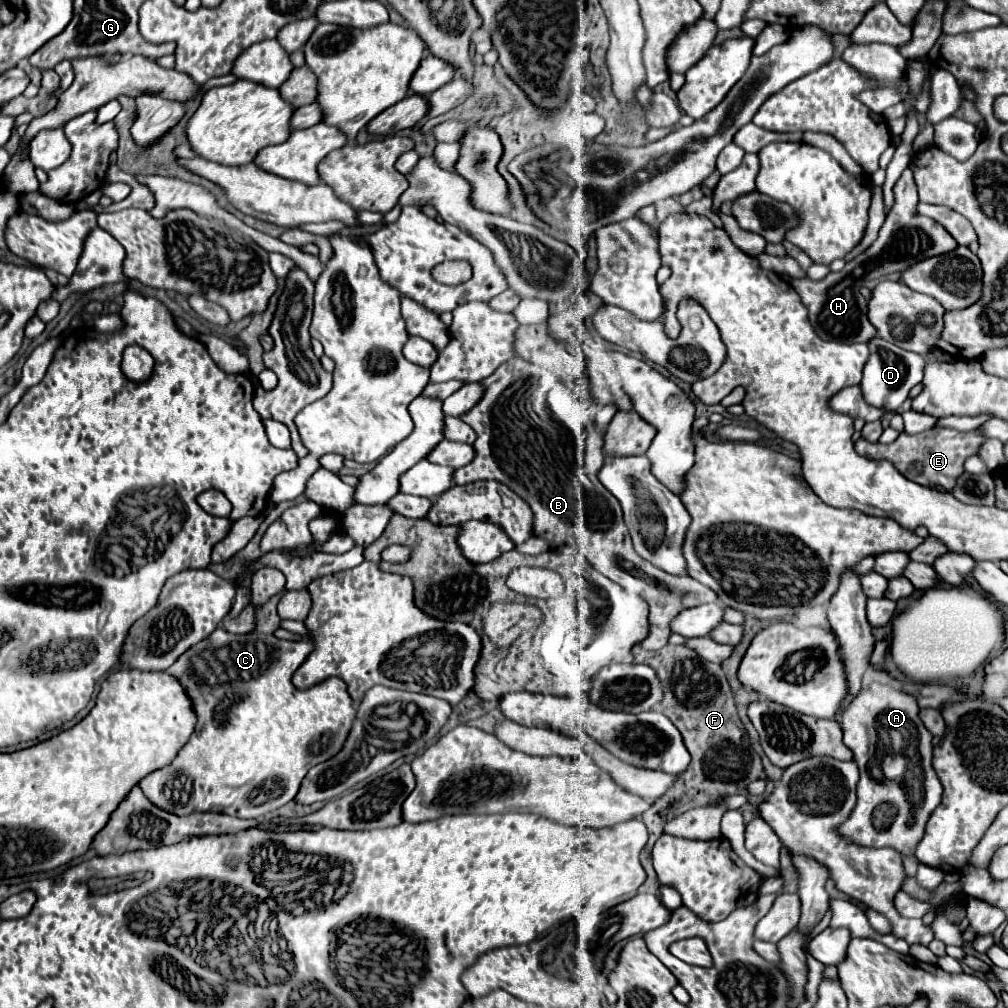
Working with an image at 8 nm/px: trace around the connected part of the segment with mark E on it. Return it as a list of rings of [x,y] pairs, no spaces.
[[[933,427],[917,435],[907,435],[901,433],[895,443],[883,445],[883,443],[869,443],[865,439],[859,439],[855,443],[855,451],[867,459],[887,459],[895,465],[895,469],[907,477],[909,481],[915,481],[925,487],[937,487],[945,491],[953,491],[957,477],[963,471],[963,461],[969,455],[975,455],[981,441],[985,437],[979,435],[977,431],[961,433],[955,429],[943,429],[943,427]]]

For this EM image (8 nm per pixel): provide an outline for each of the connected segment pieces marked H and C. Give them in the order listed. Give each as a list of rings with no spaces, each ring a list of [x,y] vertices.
[[[905,169],[901,177],[897,179],[895,187],[895,205],[889,211],[885,225],[879,229],[879,239],[863,251],[859,257],[849,261],[843,271],[829,273],[825,279],[813,281],[809,277],[803,279],[791,279],[791,285],[801,297],[801,303],[809,311],[809,321],[815,329],[815,333],[825,341],[841,341],[841,343],[869,343],[875,337],[875,327],[867,319],[867,299],[859,293],[861,285],[865,285],[871,277],[881,277],[885,273],[903,271],[911,263],[917,263],[919,259],[941,255],[947,251],[953,251],[957,247],[957,241],[945,231],[943,225],[935,223],[931,217],[917,213],[917,187],[913,181],[913,173]]]
[[[221,627],[203,639],[203,643],[187,649],[167,673],[179,679],[187,695],[191,695],[189,699],[197,713],[195,731],[169,765],[141,779],[139,787],[147,799],[175,815],[213,811],[239,819],[257,819],[293,801],[307,771],[331,759],[343,747],[357,715],[347,685],[341,679],[327,679],[305,691],[293,687],[291,675],[307,659],[311,649],[313,643],[307,639],[281,641],[255,631],[251,635],[231,635]]]

